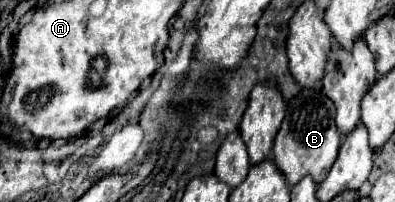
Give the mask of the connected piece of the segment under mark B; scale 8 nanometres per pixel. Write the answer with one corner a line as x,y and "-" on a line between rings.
301,90
301,94
295,96
287,104
287,114
285,114
285,120
281,124
281,130
279,130
279,134
275,138
275,146
273,146
273,162
281,170
281,174
285,174
285,180
289,186
295,186
305,176
311,176
317,184
321,184
323,178
329,174
335,158
337,158
339,144
341,144
341,134
335,128
335,106
333,106
333,102
323,92

